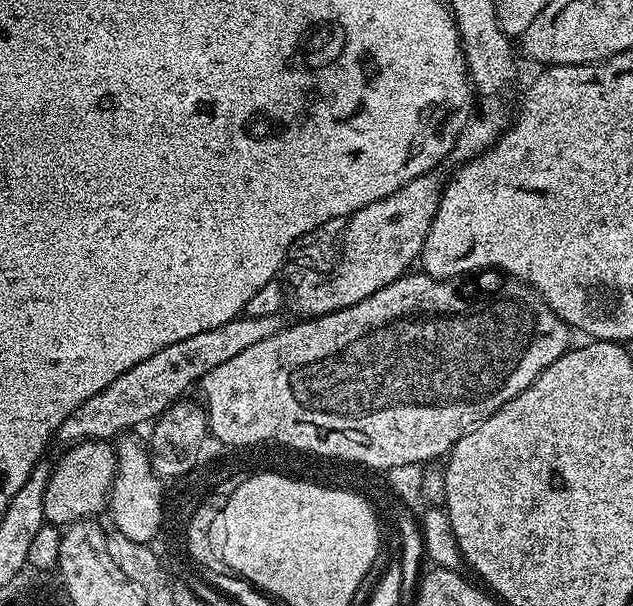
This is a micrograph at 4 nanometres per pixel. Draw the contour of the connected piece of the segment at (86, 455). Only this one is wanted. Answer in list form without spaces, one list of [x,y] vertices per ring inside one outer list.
[[[82,440],[79,444],[69,445],[63,452],[66,453],[58,461],[56,459],[53,461],[48,486],[44,490],[44,521],[47,525],[65,526],[77,520],[97,517],[99,515],[97,512],[107,507],[110,487],[114,484],[117,453],[113,443],[105,440]]]

